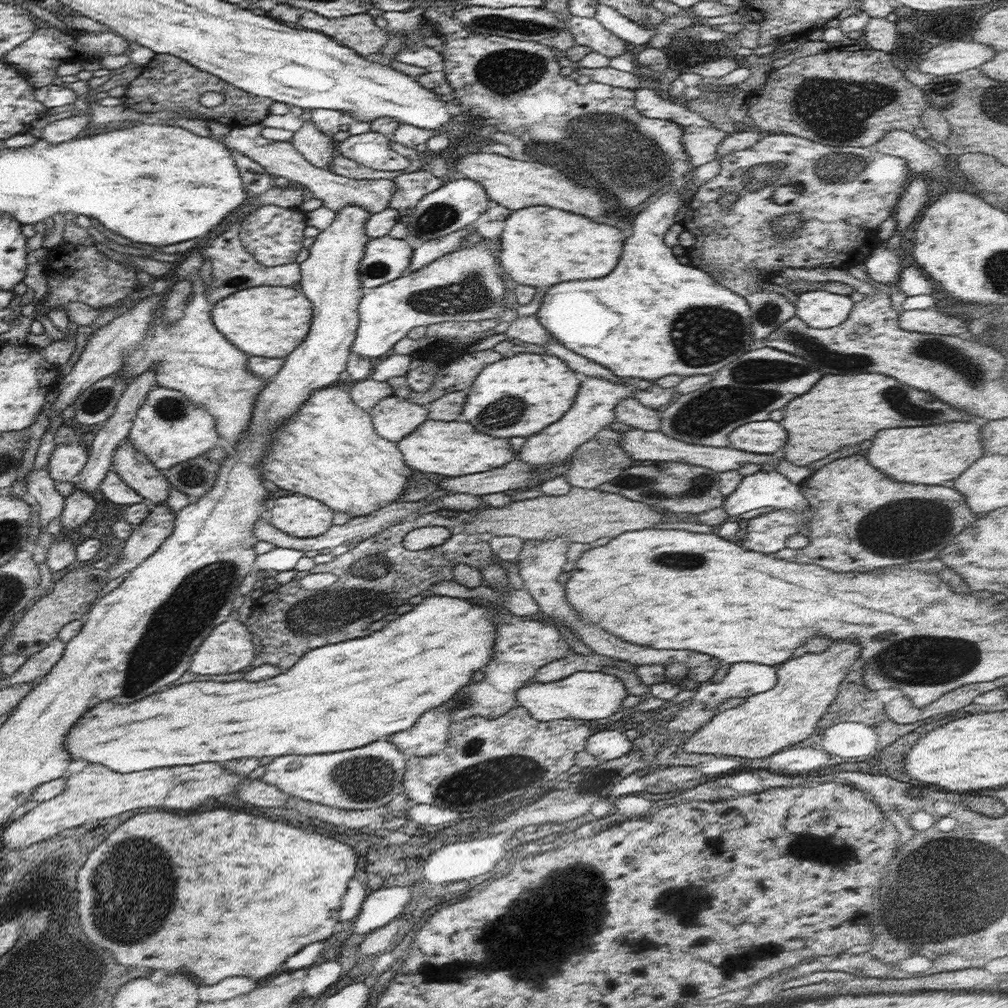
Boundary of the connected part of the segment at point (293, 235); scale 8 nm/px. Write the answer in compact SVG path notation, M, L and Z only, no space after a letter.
M274 204L263 205L245 216L239 237L244 249L264 266L275 267L290 264L302 250L307 216L299 208L284 208Z

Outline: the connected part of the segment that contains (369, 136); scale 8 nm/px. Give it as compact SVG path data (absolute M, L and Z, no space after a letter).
M371 130L349 136L339 144L339 151L368 168L405 172L409 160L392 150L389 141L386 135Z

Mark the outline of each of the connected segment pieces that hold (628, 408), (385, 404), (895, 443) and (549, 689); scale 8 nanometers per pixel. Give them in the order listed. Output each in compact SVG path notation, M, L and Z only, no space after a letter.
M635 396L620 401L619 404L614 407L614 410L616 420L635 428L641 426L646 431L658 431L661 427L661 415L659 411L657 409L644 407Z
M392 394L380 400L369 413L375 431L398 444L429 418L429 407Z
M955 420L934 426L886 428L878 432L866 459L890 479L918 485L949 485L982 454L980 434L982 421Z
M574 672L573 675L567 676L562 680L557 680L556 682L549 682L544 684L543 682L536 681L527 686L523 686L518 689L517 692L517 702L533 716L535 720L541 722L551 722L552 720L559 720L565 718L580 718L582 721L593 721L600 720L601 718L608 718L612 716L615 712L618 712L622 707L622 702L624 698L628 696L628 690L622 682L614 675L598 672Z

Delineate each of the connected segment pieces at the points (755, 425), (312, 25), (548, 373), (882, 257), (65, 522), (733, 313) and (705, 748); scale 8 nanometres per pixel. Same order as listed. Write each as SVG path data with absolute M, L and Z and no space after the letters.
M757 420L742 424L729 434L730 446L754 454L778 452L788 440L786 430L774 420Z
M306 11L300 24L310 30L318 30L340 44L352 48L360 56L368 56L383 50L390 35L374 23L373 13L342 16L331 19L316 12Z
M516 353L512 358L502 357L500 362L485 366L468 390L463 417L478 432L512 438L529 437L544 430L548 424L558 422L574 404L580 388L576 372L556 356L550 354Z
M882 242L872 249L864 264L870 278L876 282L891 285L900 280L903 267L900 265L898 251L882 247Z
M74 489L65 498L64 510L60 516L64 533L70 534L88 522L96 507L96 499L88 491Z
M679 182L636 216L632 226L634 234L624 242L624 254L610 276L604 280L562 282L549 287L536 313L540 324L558 342L598 362L622 379L654 381L668 374L686 377L712 374L759 345L753 339L751 310L745 297L694 265L681 264L673 250L664 243L664 235L675 223L683 203L683 194L685 184Z
M842 640L842 642L834 642L826 652L820 654L804 654L800 658L794 658L792 662L780 665L777 669L777 683L774 688L749 696L746 702L730 708L728 710L720 710L716 713L708 723L697 728L694 736L691 736L681 746L686 752L697 752L698 754L713 754L724 756L740 756L744 758L764 758L773 755L782 748L790 747L796 742L806 740L818 726L822 716L828 716L831 712L832 702L838 694L840 683L844 680L852 668L852 664L859 659L861 655L858 642L852 640Z

